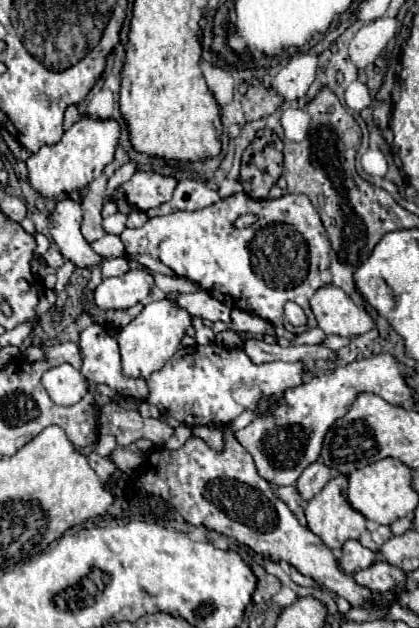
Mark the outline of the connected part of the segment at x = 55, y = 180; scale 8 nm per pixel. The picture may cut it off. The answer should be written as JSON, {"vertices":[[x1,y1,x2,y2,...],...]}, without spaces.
{"vertices":[[82,116,64,132,62,140,54,146,42,146,34,156,26,160,30,184,36,192,48,198,58,198,64,192,76,192,96,176,102,174,104,166,114,160,114,152,120,138,120,124,114,118,92,118]]}

